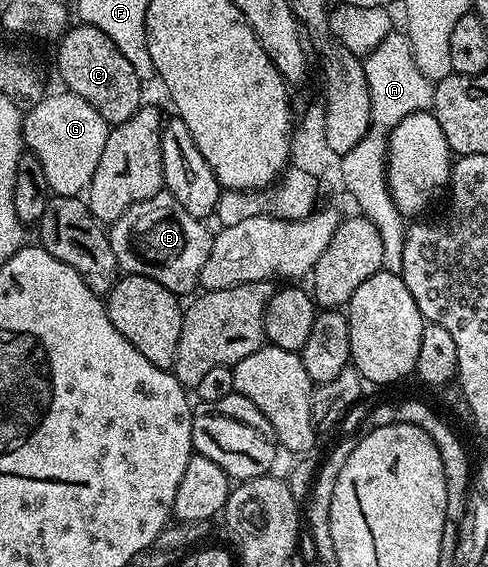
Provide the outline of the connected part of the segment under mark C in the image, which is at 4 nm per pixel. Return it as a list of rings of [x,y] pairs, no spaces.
[[[76,23],[60,38],[58,48],[60,50],[56,53],[56,65],[64,80],[63,88],[86,99],[86,103],[90,103],[90,107],[94,107],[94,111],[98,111],[98,115],[102,115],[109,126],[122,123],[139,111],[142,104],[142,82],[110,36],[98,27]]]

